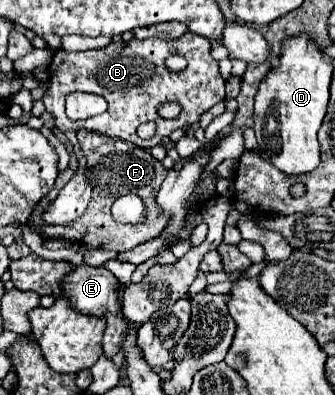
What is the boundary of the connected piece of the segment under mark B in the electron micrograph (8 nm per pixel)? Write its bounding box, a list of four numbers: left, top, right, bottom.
[42,32,224,224]

